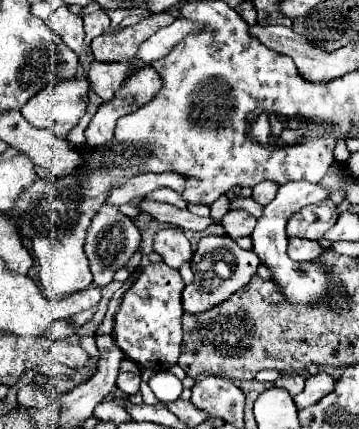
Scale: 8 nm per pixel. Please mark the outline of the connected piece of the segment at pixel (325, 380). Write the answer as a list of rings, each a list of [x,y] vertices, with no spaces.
[[[321,370],[321,372],[307,378],[305,390],[301,394],[297,394],[293,400],[295,400],[297,408],[307,408],[307,406],[319,402],[325,394],[333,392],[333,388],[335,388],[335,378]]]

